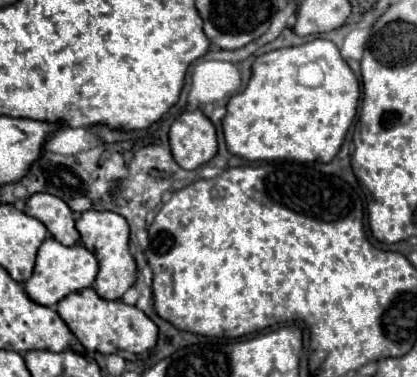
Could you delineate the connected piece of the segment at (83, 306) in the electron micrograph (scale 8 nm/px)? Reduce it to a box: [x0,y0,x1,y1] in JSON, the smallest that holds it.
[57,288,159,360]

